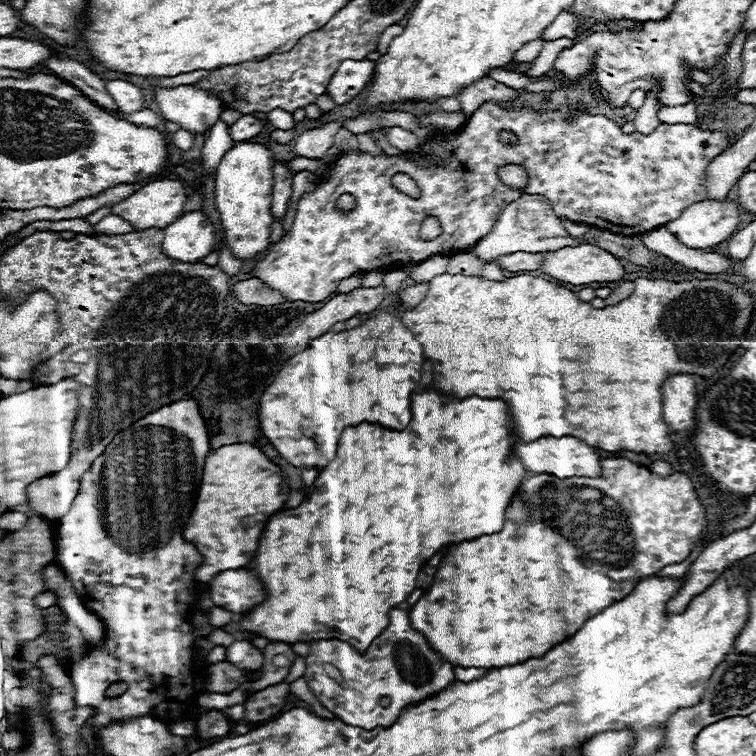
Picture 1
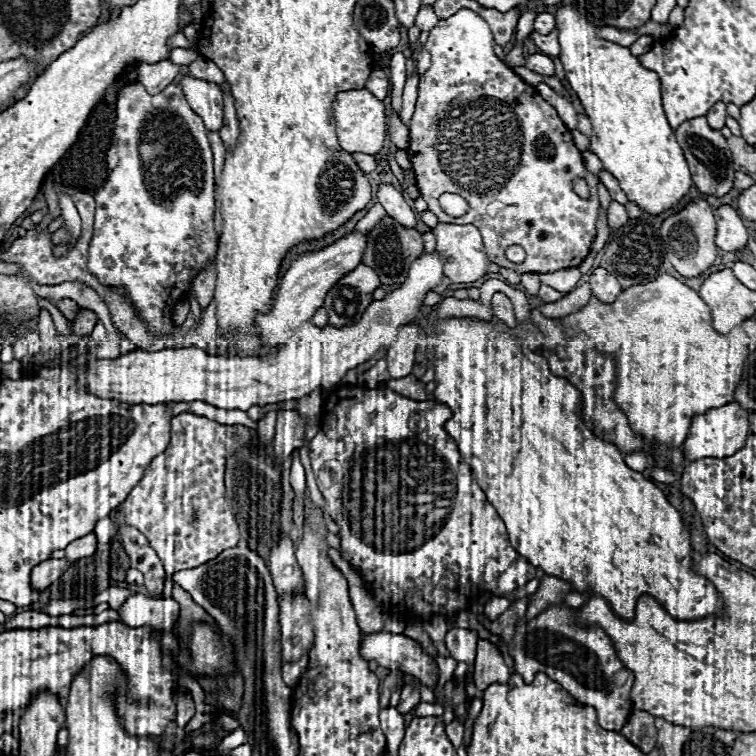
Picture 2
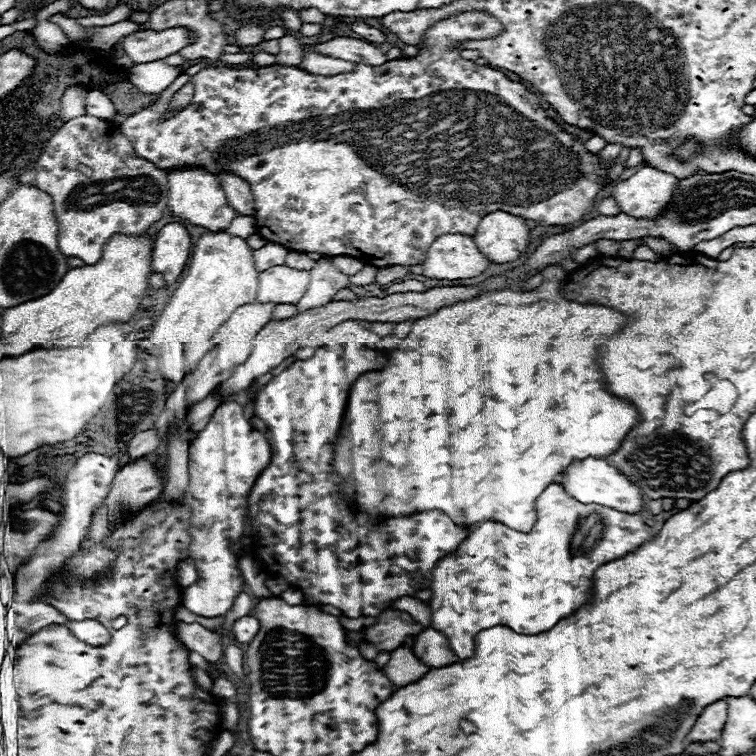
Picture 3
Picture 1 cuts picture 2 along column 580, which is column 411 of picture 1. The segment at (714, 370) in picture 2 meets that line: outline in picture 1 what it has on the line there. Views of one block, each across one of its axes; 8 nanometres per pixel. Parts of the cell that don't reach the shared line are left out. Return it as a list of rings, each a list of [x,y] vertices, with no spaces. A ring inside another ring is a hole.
[[[440,274],[430,282],[426,298],[412,310],[400,312],[400,322],[404,328],[414,334],[416,342],[422,346],[424,356],[432,362],[434,366],[434,388],[438,388],[444,394],[452,394],[460,400],[468,396],[480,396],[480,398],[498,398],[504,400],[510,408],[510,414],[516,422],[518,436],[524,442],[532,442],[540,436],[574,436],[582,442],[586,442],[592,448],[600,448],[604,452],[618,452],[618,450],[636,450],[636,452],[646,452],[646,454],[658,454],[664,456],[672,448],[672,432],[666,426],[662,418],[662,396],[660,396],[660,386],[668,374],[698,374],[698,376],[712,376],[718,368],[726,366],[734,352],[742,348],[742,340],[748,336],[748,322],[750,314],[754,308],[754,298],[750,292],[742,290],[740,286],[726,284],[720,280],[698,280],[692,278],[692,282],[668,282],[668,280],[646,280],[638,278],[634,280],[636,290],[634,294],[616,304],[616,306],[606,306],[606,308],[592,308],[590,302],[582,302],[576,292],[538,278],[538,276],[528,276],[528,274],[518,274],[508,278],[506,282],[492,282],[484,278],[466,278],[466,276],[452,276],[452,274]],[[674,340],[680,340],[680,354],[676,350]]]

